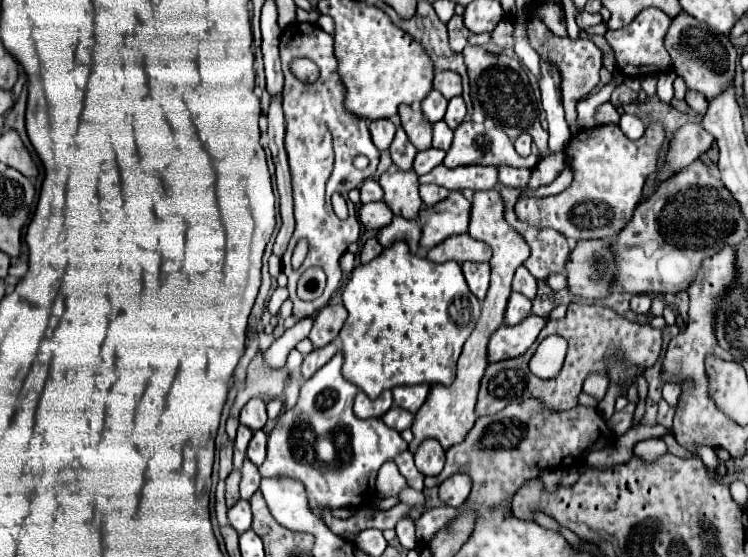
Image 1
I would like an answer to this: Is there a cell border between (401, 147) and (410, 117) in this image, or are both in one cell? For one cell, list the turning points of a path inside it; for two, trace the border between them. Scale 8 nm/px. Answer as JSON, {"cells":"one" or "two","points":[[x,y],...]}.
{"cells":"two","points":[[399,125],[403,127],[405,133],[407,134],[407,137],[409,138],[409,141],[418,149],[418,151]]}

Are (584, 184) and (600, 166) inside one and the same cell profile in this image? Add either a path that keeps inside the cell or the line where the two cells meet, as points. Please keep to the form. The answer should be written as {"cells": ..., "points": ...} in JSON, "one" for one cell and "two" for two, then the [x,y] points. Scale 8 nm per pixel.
{"cells":"one","points":[[589,175]]}

